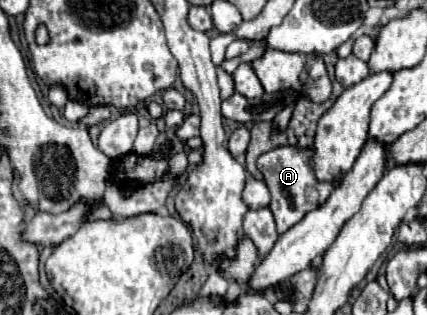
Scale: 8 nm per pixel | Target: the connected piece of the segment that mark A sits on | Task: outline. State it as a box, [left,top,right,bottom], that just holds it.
[257,146,341,234]

